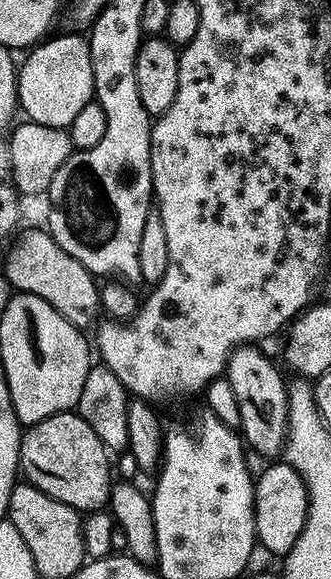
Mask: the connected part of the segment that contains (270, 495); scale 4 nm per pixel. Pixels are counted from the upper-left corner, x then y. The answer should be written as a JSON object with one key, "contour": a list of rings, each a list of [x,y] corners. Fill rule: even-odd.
{"contour":[[[284,460],[269,463],[254,485],[255,537],[270,552],[284,556],[299,538],[307,520],[307,488],[303,478]]]}

